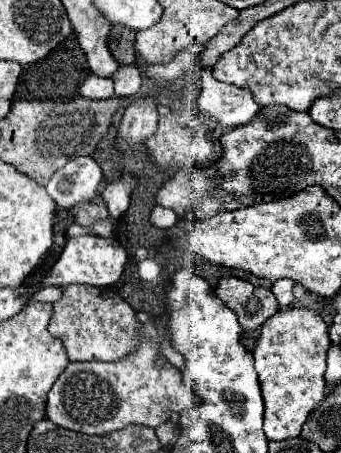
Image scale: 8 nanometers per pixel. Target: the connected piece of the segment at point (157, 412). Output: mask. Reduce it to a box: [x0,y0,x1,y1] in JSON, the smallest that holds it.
[45,323,191,435]

